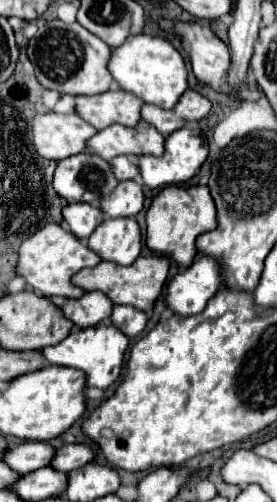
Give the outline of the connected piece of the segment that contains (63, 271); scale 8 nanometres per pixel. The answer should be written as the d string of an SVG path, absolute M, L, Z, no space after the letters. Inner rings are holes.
M47 224L41 230L37 230L37 234L29 236L21 248L19 248L19 262L17 262L17 274L23 276L27 280L29 286L33 286L33 290L41 296L67 296L67 298L81 298L85 294L83 288L75 286L71 282L71 278L75 276L75 272L79 272L85 266L95 266L99 264L101 258L99 254L95 254L91 248L87 248L87 244L79 238L75 238L75 234L71 234L65 226L61 224Z

